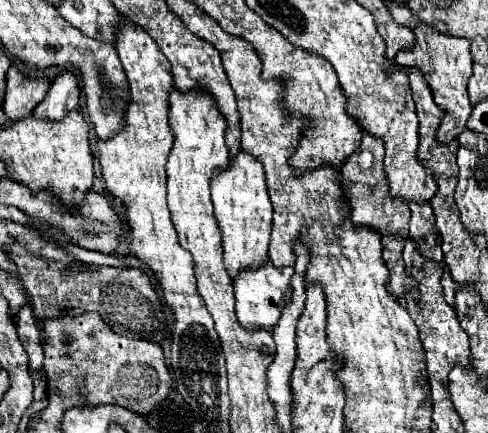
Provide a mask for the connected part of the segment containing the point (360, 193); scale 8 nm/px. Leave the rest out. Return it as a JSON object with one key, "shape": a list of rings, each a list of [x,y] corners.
{"shape":[[[365,130],[363,138],[359,142],[359,148],[347,156],[347,160],[341,166],[341,174],[343,174],[343,184],[347,190],[347,198],[349,198],[349,206],[351,206],[351,220],[357,226],[371,226],[375,230],[381,232],[381,246],[383,246],[383,262],[389,270],[389,292],[393,294],[393,298],[405,298],[407,288],[413,290],[413,296],[417,298],[417,290],[415,286],[411,286],[411,278],[403,266],[403,258],[401,258],[401,250],[405,244],[405,238],[409,236],[409,206],[407,202],[403,202],[403,198],[395,198],[391,196],[391,190],[387,186],[387,174],[383,170],[383,142],[379,142],[379,138],[371,138],[371,134],[367,134]]]}

